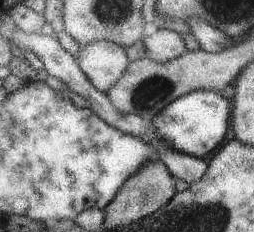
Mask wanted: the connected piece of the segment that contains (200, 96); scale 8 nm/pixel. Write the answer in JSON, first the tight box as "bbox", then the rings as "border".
{"bbox":[155,88,235,159],"border":[[[201,88],[185,94],[171,106],[167,106],[159,116],[155,116],[155,126],[163,138],[171,142],[177,150],[191,156],[210,159],[227,144],[227,134],[234,116],[235,98],[228,89]]]}

